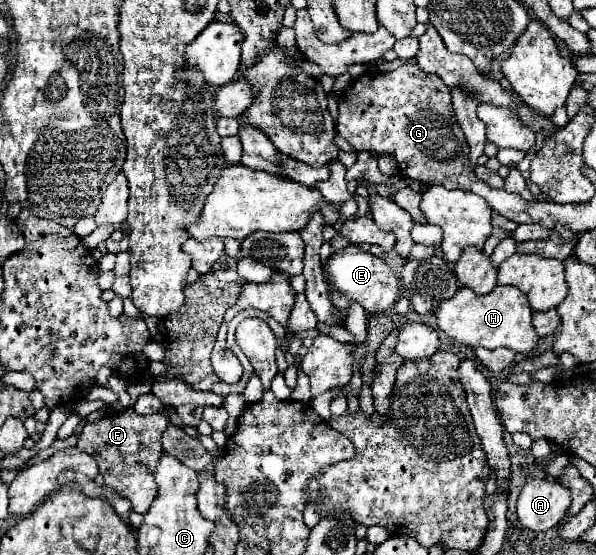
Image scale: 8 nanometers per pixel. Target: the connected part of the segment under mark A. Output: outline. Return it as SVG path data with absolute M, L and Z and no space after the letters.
M531 480L523 486L517 500L519 522L535 532L545 532L563 522L571 504L567 488L559 482Z

